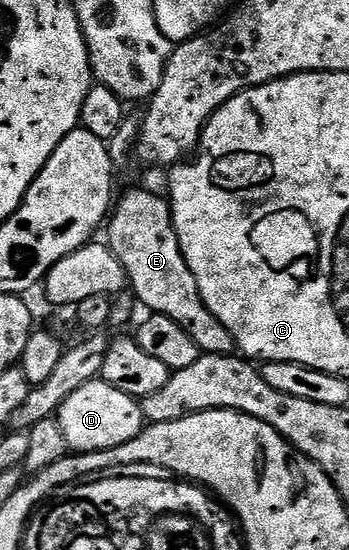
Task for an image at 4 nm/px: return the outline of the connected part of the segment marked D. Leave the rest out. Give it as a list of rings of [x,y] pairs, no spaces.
[[[101,377],[80,385],[80,389],[60,405],[56,418],[60,429],[64,429],[64,441],[68,441],[71,452],[80,455],[116,449],[116,445],[132,441],[144,426],[141,402],[133,395],[108,385]]]

